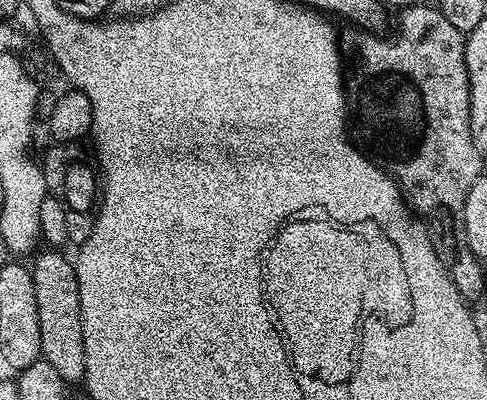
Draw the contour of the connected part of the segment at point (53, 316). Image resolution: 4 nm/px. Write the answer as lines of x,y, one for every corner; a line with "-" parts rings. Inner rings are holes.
55,247
44,248
44,253
36,252
34,254
35,262
30,262
29,268
33,275
33,291
37,291
37,323
41,323
41,351
43,352
42,360
48,361
50,366
54,368
61,375
61,379
66,383
72,381
82,382
87,376
85,371
85,335
81,331
81,287
77,283
77,271
75,270
74,260
70,256
66,257
63,251

